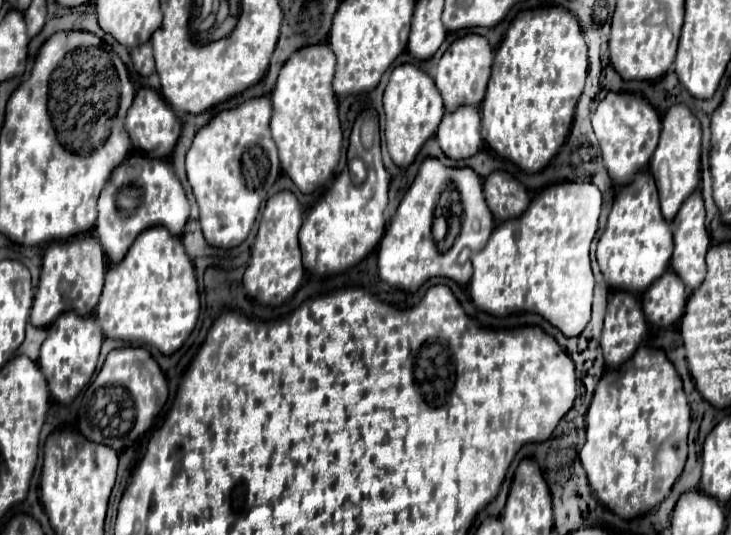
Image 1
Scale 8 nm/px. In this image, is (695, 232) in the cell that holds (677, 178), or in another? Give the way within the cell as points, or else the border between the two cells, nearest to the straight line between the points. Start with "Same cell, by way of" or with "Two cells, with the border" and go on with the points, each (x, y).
Two cells, with the border (671, 222), (672, 218), (675, 218), (675, 215), (679, 212), (681, 205), (687, 200), (687, 197), (690, 197), (691, 193), (694, 193), (699, 188)

